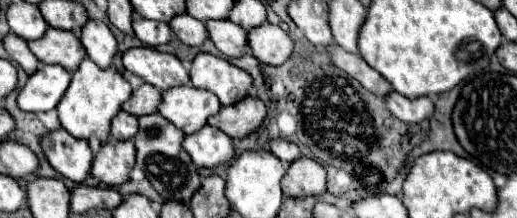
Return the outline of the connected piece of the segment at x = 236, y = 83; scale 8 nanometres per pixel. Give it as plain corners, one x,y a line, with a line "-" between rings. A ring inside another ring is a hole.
198,52
196,58
192,60
190,80
192,86
216,94
220,104
224,106
230,106
248,96
250,94
248,90
252,86
252,78
248,72
236,68
234,64
220,56
206,52

